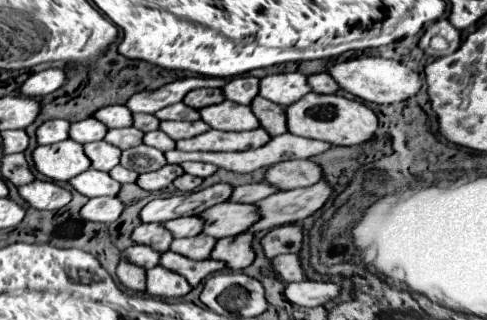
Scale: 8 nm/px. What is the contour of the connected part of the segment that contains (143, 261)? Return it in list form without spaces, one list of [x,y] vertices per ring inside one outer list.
[[[139,244],[129,246],[127,250],[123,250],[123,252],[121,252],[121,260],[133,262],[133,264],[137,264],[137,266],[145,266],[145,270],[149,270],[149,268],[157,266],[159,258],[161,258],[161,254],[159,254],[159,252],[151,250],[149,246],[139,246]]]

